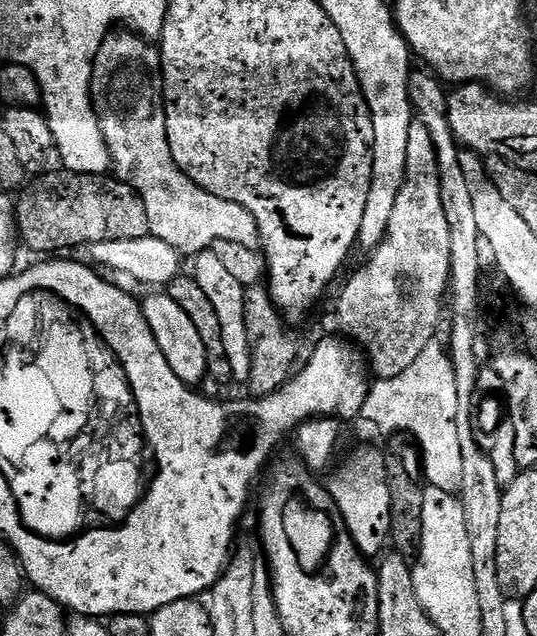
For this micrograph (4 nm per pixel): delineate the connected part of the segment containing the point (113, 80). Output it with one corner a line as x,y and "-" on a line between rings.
129,29
119,32
119,35
107,34
96,53
94,73
90,79
91,102
104,133
104,141
108,145
113,174
136,189
144,201
144,209
148,209
150,235
176,249
183,257
193,257
202,251
209,251
217,240
236,241
248,249
261,248
262,238
256,217
252,217
244,205
236,205
236,201
224,201
224,197
216,197
200,189
200,185
193,183
176,165
166,136
166,117
160,94
162,57
159,48

